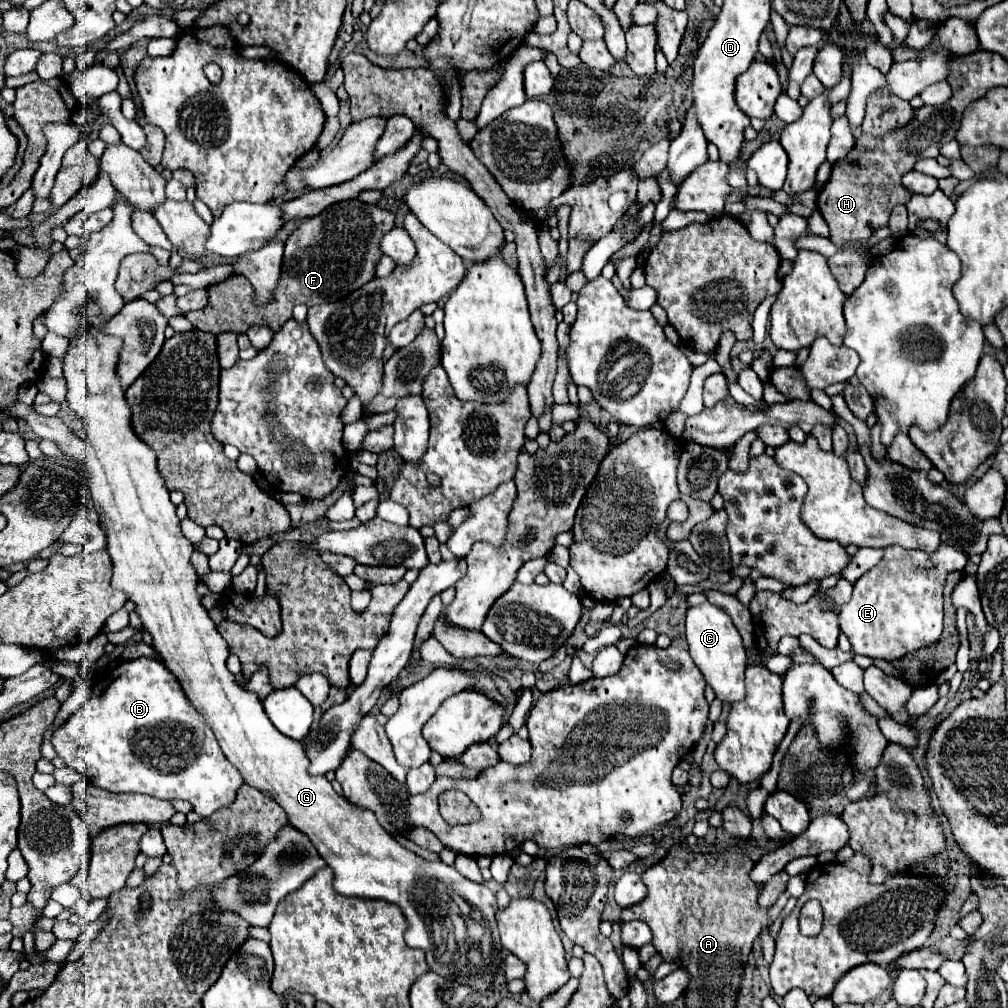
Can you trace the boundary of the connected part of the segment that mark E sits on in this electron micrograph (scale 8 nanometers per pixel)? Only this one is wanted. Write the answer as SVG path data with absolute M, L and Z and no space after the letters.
M941 544L935 554L925 554L921 550L905 550L901 546L887 546L883 560L853 584L853 596L839 612L841 632L845 632L851 642L851 658L869 656L869 658L895 662L913 650L937 642L943 632L945 578L953 570L963 570L965 564L967 564L967 556L951 544Z

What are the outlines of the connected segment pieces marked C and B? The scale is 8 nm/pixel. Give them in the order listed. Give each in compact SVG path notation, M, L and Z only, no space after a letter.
M705 602L701 606L691 606L687 610L687 642L689 652L695 662L695 666L701 670L705 682L713 688L715 698L719 698L725 704L733 704L745 698L745 668L747 668L747 656L741 642L741 636L737 628L733 626L729 614L711 602Z
M141 656L141 658L131 660L131 662L121 662L119 666L111 668L109 672L105 672L103 676L99 676L99 678L95 680L95 684L93 684L91 698L87 700L87 704L85 704L81 710L77 710L73 716L69 716L69 720L53 734L53 746L55 746L57 754L65 760L65 766L69 766L69 768L73 768L73 770L85 774L85 778L87 778L91 784L95 784L95 786L99 786L99 788L103 788L103 790L109 790L109 792L141 792L141 794L149 794L149 796L163 798L163 800L173 800L173 798L187 800L187 802L191 802L193 810L195 810L199 816L203 816L203 818L211 816L215 810L221 810L221 808L225 808L225 806L231 806L231 802L235 800L237 790L239 790L241 784L243 784L243 778L241 778L239 770L235 770L235 766L231 766L231 762L223 756L223 752L221 752L221 748L219 748L219 744L217 744L217 740L215 740L211 728L207 726L207 722L205 722L205 720L201 718L201 714L199 714L195 708L191 708L191 704L187 702L187 698L185 698L185 694L183 694L183 690L181 690L179 680L177 680L159 660L149 658L149 656Z

